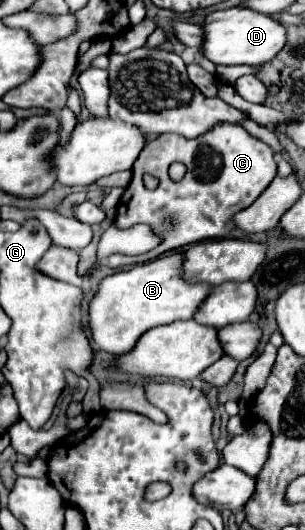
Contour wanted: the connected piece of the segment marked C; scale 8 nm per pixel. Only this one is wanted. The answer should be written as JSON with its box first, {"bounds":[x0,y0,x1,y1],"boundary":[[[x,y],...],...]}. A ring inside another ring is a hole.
{"bounds":[105,124,277,268],"boundary":[[[217,124],[199,138],[177,138],[177,134],[161,134],[145,144],[137,162],[133,164],[133,178],[123,192],[123,200],[117,206],[115,226],[129,228],[133,224],[149,224],[163,236],[163,242],[143,256],[121,256],[113,254],[105,260],[109,268],[125,268],[141,262],[149,262],[163,252],[183,248],[187,244],[225,238],[231,232],[231,216],[239,210],[251,206],[257,196],[273,182],[277,176],[277,164],[273,160],[273,150],[247,134],[241,124]],[[171,162],[181,162],[187,166],[183,180],[173,182],[167,174]],[[143,174],[159,178],[155,190],[145,188]]]}

